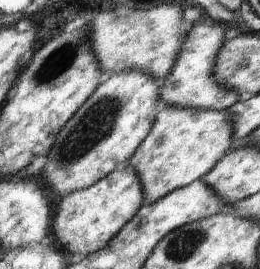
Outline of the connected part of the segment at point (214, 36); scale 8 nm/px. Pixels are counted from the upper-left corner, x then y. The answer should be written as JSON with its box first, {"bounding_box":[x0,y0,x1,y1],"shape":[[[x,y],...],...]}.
{"bounding_box":[159,22,244,111],"shape":[[[195,22],[182,42],[170,73],[161,81],[159,89],[160,105],[178,106],[186,109],[224,111],[227,107],[240,101],[244,96],[219,86],[211,75],[218,52],[224,43],[228,28],[218,22]]]}

